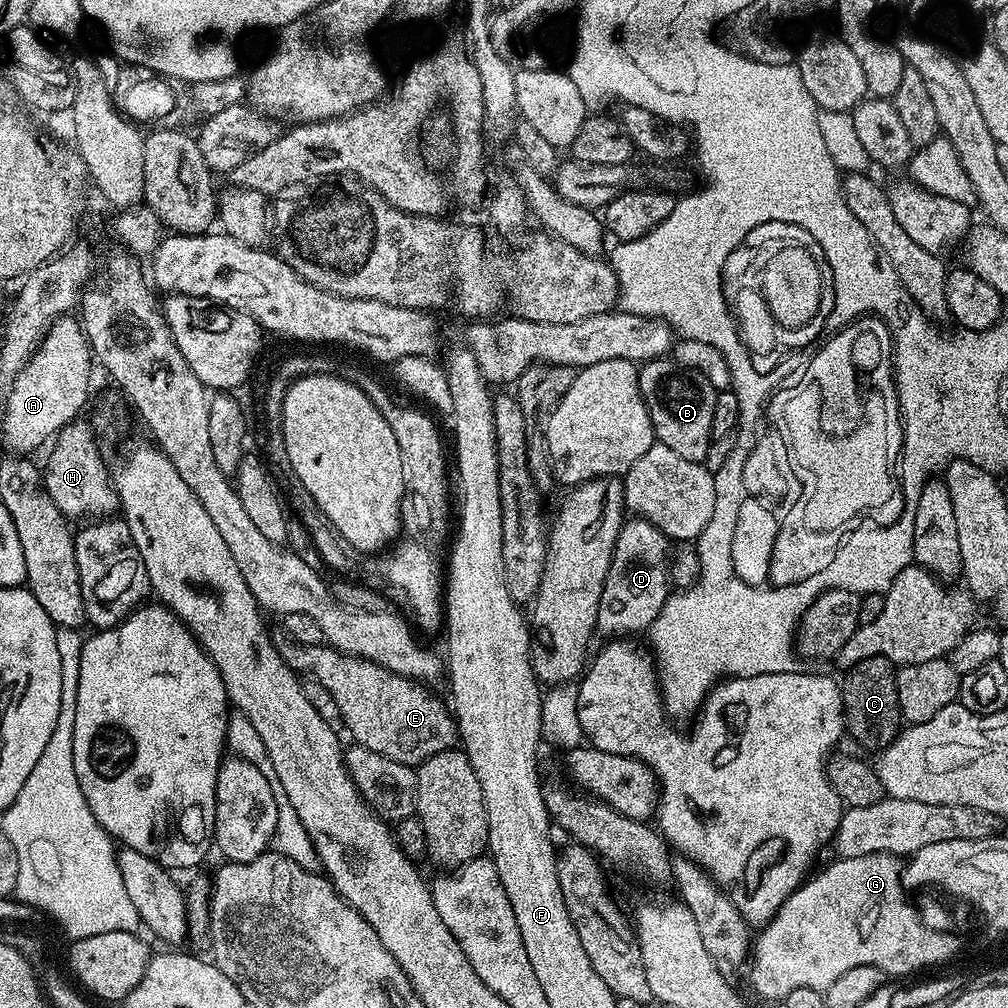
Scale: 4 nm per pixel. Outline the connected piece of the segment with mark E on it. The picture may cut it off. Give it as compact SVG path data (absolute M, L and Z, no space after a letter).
M276 630L272 632L272 641L278 654L297 674L307 674L316 680L338 702L340 719L343 727L348 727L348 732L355 743L366 746L394 762L402 762L409 766L418 766L423 760L430 759L434 754L444 752L447 748L456 748L458 744L458 729L449 705L444 704L432 693L431 687L425 686L419 680L411 680L408 676L399 676L374 662L364 660L361 656L348 656L339 652L331 644L303 644L292 639L287 632Z

